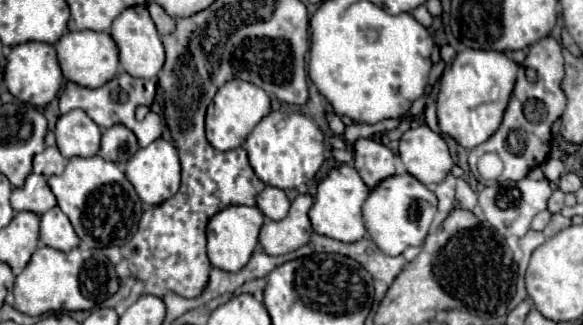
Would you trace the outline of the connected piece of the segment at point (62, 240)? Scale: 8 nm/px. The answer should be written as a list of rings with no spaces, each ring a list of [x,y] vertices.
[[[52,207],[40,217],[40,239],[58,251],[72,251],[80,241],[70,219],[60,211],[60,207]]]

